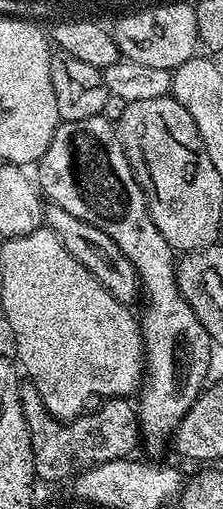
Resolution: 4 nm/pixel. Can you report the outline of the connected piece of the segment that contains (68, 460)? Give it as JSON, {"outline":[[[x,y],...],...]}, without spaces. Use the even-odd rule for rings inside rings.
{"outline":[[[30,382],[19,385],[19,401],[29,426],[31,445],[33,446],[33,466],[35,475],[47,484],[59,484],[70,481],[84,472],[86,468],[97,466],[110,460],[126,460],[135,447],[141,444],[139,413],[136,405],[127,398],[107,398],[96,412],[84,411],[74,420],[58,420],[45,410],[41,394],[37,394]]]}

